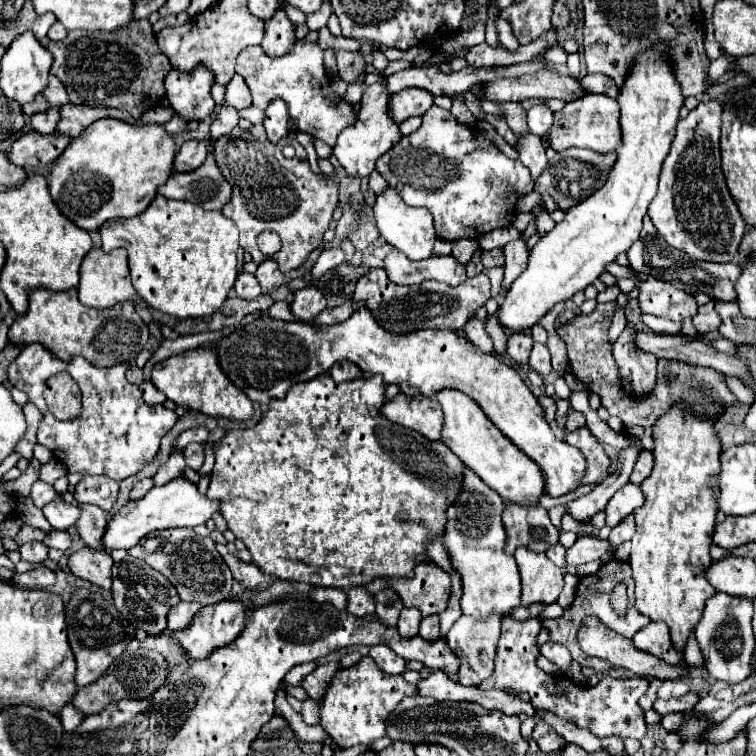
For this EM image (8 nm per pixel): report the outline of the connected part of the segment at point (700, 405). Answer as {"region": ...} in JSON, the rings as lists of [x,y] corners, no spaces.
{"region":[[[599,303],[597,309],[589,315],[575,315],[571,321],[561,325],[557,329],[559,337],[567,345],[567,355],[571,363],[571,373],[589,389],[591,393],[597,393],[601,397],[601,405],[609,411],[609,415],[617,415],[627,433],[643,443],[645,449],[653,451],[653,435],[651,427],[657,423],[657,419],[667,413],[673,405],[683,403],[693,409],[697,417],[705,415],[723,415],[729,407],[737,405],[739,399],[731,393],[731,389],[725,383],[725,375],[711,369],[711,367],[699,367],[699,365],[689,365],[683,361],[673,361],[673,359],[659,359],[657,363],[657,383],[643,399],[643,403],[635,403],[627,391],[623,391],[623,383],[619,383],[619,371],[615,367],[615,359],[611,355],[611,341],[609,341],[609,323],[613,319],[613,313],[617,309],[617,303]]]}

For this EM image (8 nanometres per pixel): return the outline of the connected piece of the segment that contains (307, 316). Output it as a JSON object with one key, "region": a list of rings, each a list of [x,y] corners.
{"region":[[[303,287],[295,291],[291,301],[291,313],[299,321],[313,321],[327,307],[323,293],[317,287]]]}

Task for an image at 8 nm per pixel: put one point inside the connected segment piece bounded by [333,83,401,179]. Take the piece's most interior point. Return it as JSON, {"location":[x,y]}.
{"location":[358,147]}

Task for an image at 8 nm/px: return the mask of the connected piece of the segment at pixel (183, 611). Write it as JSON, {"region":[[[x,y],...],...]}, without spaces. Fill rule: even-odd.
{"region":[[[177,603],[171,611],[169,611],[169,631],[181,631],[183,627],[187,627],[187,623],[191,623],[191,619],[195,617],[195,613],[201,609],[199,603]]]}

